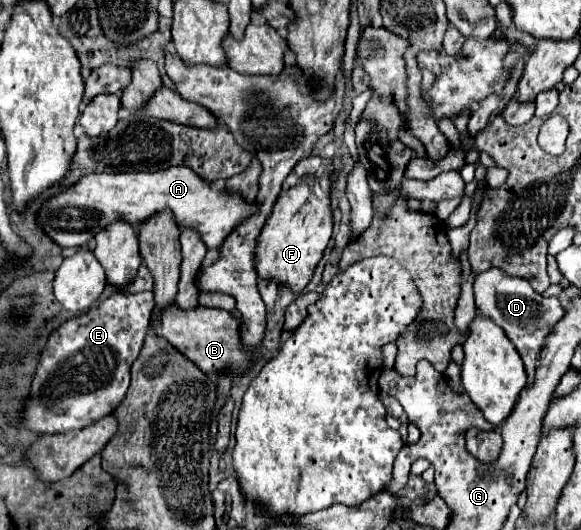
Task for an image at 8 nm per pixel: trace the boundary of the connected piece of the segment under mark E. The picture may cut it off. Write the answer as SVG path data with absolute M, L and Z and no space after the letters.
M114 292L100 302L100 308L96 306L56 328L40 354L24 426L42 434L58 434L82 430L112 414L128 392L130 366L138 358L150 316L152 292Z

